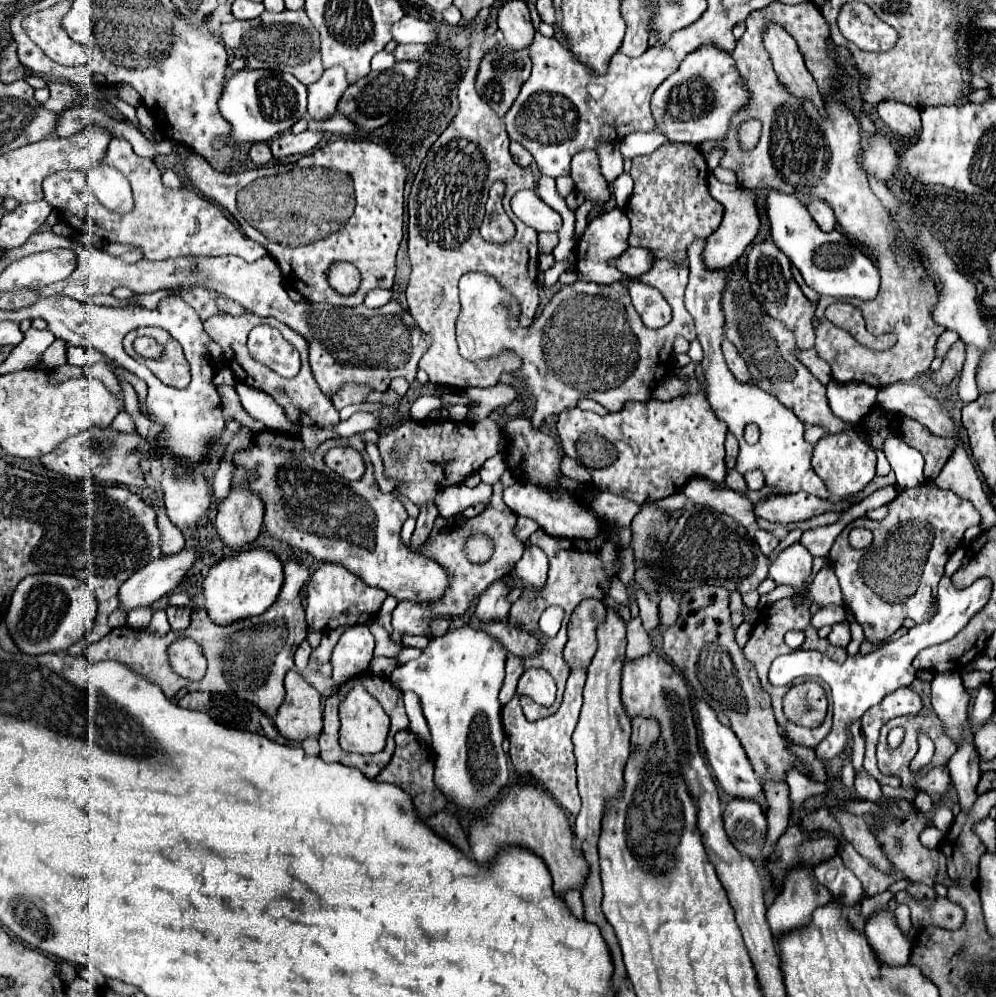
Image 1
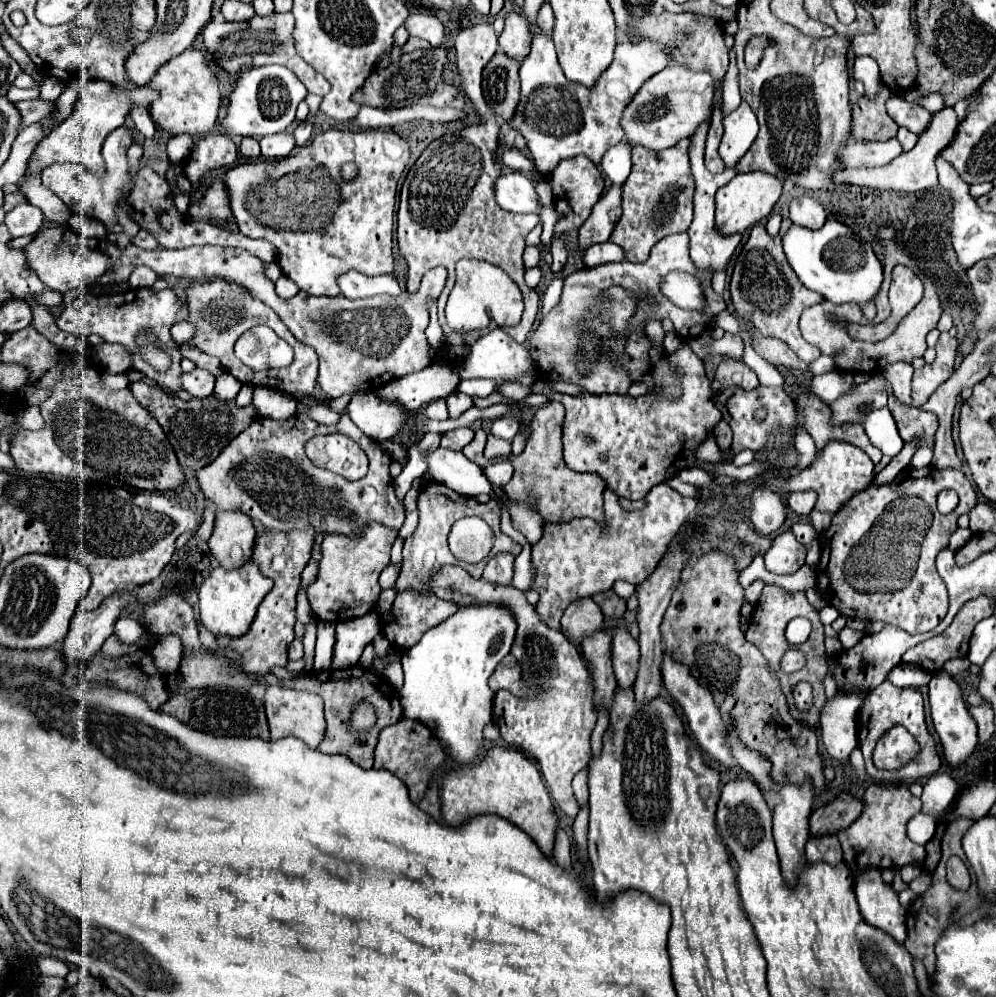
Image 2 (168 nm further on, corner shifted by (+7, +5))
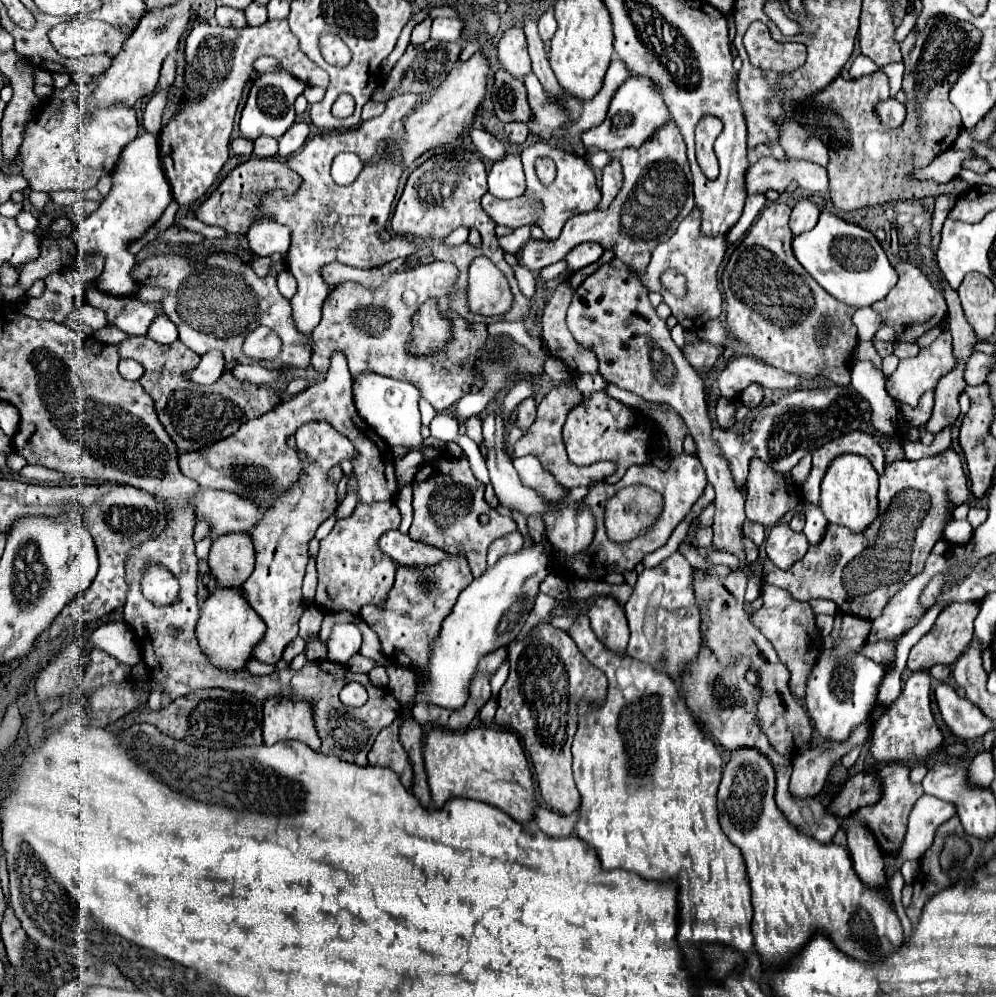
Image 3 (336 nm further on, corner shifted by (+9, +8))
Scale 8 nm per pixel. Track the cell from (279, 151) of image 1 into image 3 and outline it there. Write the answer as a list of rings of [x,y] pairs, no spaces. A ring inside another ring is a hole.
[[[260,136],[254,140],[254,156],[258,158],[270,158],[278,154],[278,140],[270,136]]]

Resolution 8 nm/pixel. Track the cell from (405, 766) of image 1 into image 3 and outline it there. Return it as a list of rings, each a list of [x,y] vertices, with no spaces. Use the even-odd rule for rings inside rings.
[[[400,714],[392,722],[392,726],[380,730],[380,734],[368,754],[368,760],[370,760],[370,766],[384,766],[384,768],[394,770],[398,774],[400,782],[410,790],[412,780],[414,780],[412,762],[400,744],[400,726],[404,724],[404,720],[406,720],[404,714]]]

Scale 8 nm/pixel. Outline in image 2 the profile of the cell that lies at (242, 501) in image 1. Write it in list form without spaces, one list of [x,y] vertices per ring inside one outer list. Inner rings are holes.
[[[218,511],[208,547],[212,557],[218,559],[224,569],[236,569],[230,556],[231,550],[242,550],[244,563],[247,562],[252,557],[254,537],[256,531],[248,515],[236,511]]]

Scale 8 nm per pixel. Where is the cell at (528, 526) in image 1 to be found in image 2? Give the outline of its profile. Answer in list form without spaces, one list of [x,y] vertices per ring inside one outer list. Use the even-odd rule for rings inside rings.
[[[550,401],[536,411],[530,423],[530,439],[526,449],[520,455],[508,457],[514,465],[514,477],[504,489],[508,495],[512,495],[512,499],[528,499],[538,505],[546,523],[568,521],[572,517],[592,517],[596,523],[606,523],[602,507],[606,483],[598,473],[576,473],[568,469],[562,459],[562,421],[564,407],[558,401]]]

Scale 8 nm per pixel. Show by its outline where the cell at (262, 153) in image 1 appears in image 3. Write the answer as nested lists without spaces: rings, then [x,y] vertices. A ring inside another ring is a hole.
[[[236,138],[236,140],[232,140],[230,146],[240,156],[252,156],[252,150],[254,150],[254,142],[248,138]]]

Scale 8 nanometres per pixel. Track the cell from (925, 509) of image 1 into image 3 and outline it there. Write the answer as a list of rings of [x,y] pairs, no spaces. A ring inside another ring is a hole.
[[[946,450],[938,456],[932,458],[922,458],[922,460],[896,460],[886,466],[884,474],[880,474],[880,490],[878,490],[878,518],[864,530],[854,534],[846,526],[836,526],[830,524],[826,528],[826,534],[820,544],[810,546],[806,556],[798,560],[792,568],[780,570],[776,568],[770,560],[764,562],[764,582],[774,584],[778,588],[788,590],[794,598],[798,596],[812,596],[812,598],[826,598],[836,602],[838,610],[842,614],[852,614],[860,616],[866,620],[874,620],[882,614],[886,602],[902,590],[910,578],[918,576],[924,570],[926,558],[930,556],[932,546],[942,538],[944,528],[950,520],[948,516],[948,506],[960,506],[968,502],[970,490],[968,490],[968,480],[962,470],[962,462],[954,450]]]

